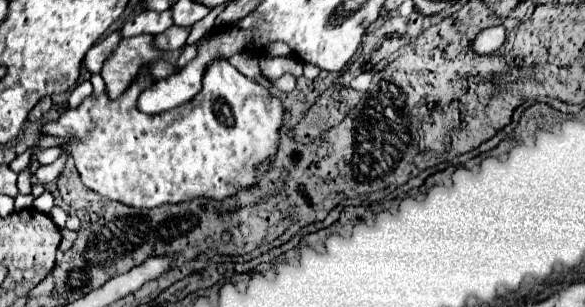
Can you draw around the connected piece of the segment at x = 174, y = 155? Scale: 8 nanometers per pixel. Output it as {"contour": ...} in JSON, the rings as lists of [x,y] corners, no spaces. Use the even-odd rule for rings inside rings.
{"contour":[[[216,60],[204,74],[204,86],[200,94],[170,112],[150,116],[142,114],[136,108],[140,92],[154,84],[144,68],[140,72],[140,80],[134,80],[118,100],[110,100],[104,80],[100,76],[92,76],[92,96],[88,96],[78,108],[62,112],[58,122],[50,122],[42,128],[44,136],[74,138],[70,148],[80,172],[80,180],[86,188],[108,200],[122,202],[132,208],[158,208],[164,204],[180,204],[202,196],[222,202],[234,196],[240,188],[250,188],[256,184],[256,168],[262,164],[272,164],[278,152],[278,130],[282,128],[286,118],[286,106],[278,96],[272,96],[258,82],[242,76],[228,60]],[[216,102],[220,102],[218,110],[214,110]]]}

